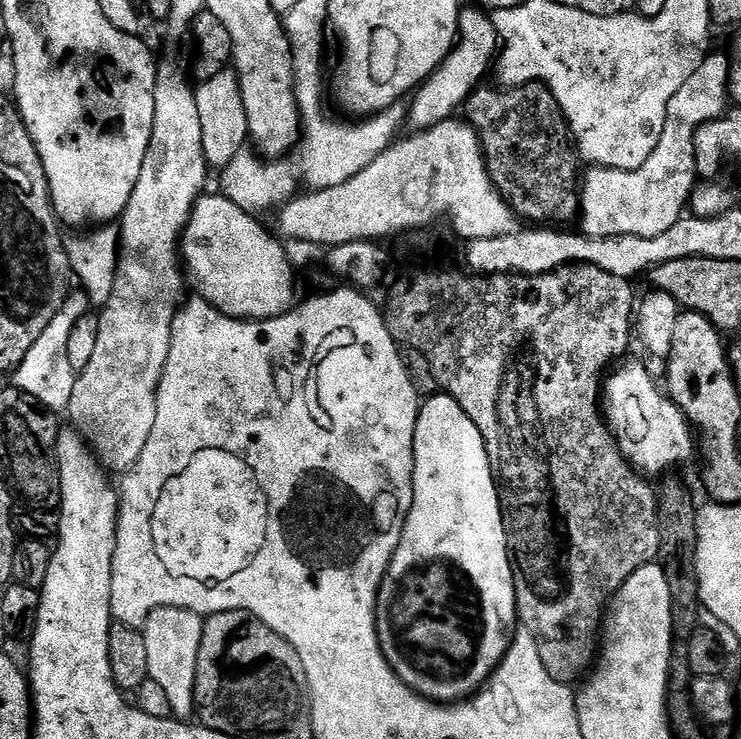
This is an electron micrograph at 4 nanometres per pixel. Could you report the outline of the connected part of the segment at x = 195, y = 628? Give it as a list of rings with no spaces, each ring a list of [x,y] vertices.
[[[159,608],[148,616],[142,631],[146,642],[146,662],[150,679],[162,686],[172,707],[173,717],[191,717],[196,707],[194,682],[198,650],[204,633],[204,620],[196,612],[185,608]]]

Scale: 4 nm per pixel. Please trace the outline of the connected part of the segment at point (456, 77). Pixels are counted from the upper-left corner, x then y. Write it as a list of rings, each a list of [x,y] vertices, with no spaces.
[[[479,6],[473,8],[465,7],[460,14],[460,34],[456,41],[455,48],[442,61],[436,69],[428,75],[427,80],[415,89],[414,95],[411,97],[412,108],[407,109],[406,120],[409,125],[413,124],[413,129],[427,130],[438,126],[443,120],[451,120],[457,115],[456,111],[465,107],[466,101],[477,88],[481,87],[484,75],[489,75],[490,69],[493,67],[494,61],[498,56],[498,45],[500,44],[500,35],[496,33],[496,26],[492,21],[491,15],[485,9]]]

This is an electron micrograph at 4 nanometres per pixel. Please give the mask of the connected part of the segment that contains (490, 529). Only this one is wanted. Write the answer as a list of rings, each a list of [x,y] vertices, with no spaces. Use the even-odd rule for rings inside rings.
[[[433,394],[421,403],[418,422],[414,430],[414,482],[412,483],[412,509],[404,524],[394,558],[384,575],[380,593],[376,599],[376,633],[382,654],[401,682],[426,700],[437,703],[455,703],[482,688],[485,680],[495,671],[497,665],[508,652],[510,637],[517,627],[516,587],[512,581],[512,557],[508,555],[508,539],[504,529],[504,515],[500,509],[500,495],[496,489],[496,479],[492,477],[490,458],[486,454],[486,442],[470,422],[466,410],[454,402],[447,394]]]

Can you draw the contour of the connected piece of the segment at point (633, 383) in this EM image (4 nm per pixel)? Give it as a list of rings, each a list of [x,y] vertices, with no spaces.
[[[623,364],[603,381],[602,415],[612,429],[620,453],[637,472],[653,478],[675,464],[686,463],[692,452],[694,456],[694,429],[684,417],[684,411],[661,389],[661,393],[656,389],[651,374],[642,365]]]

